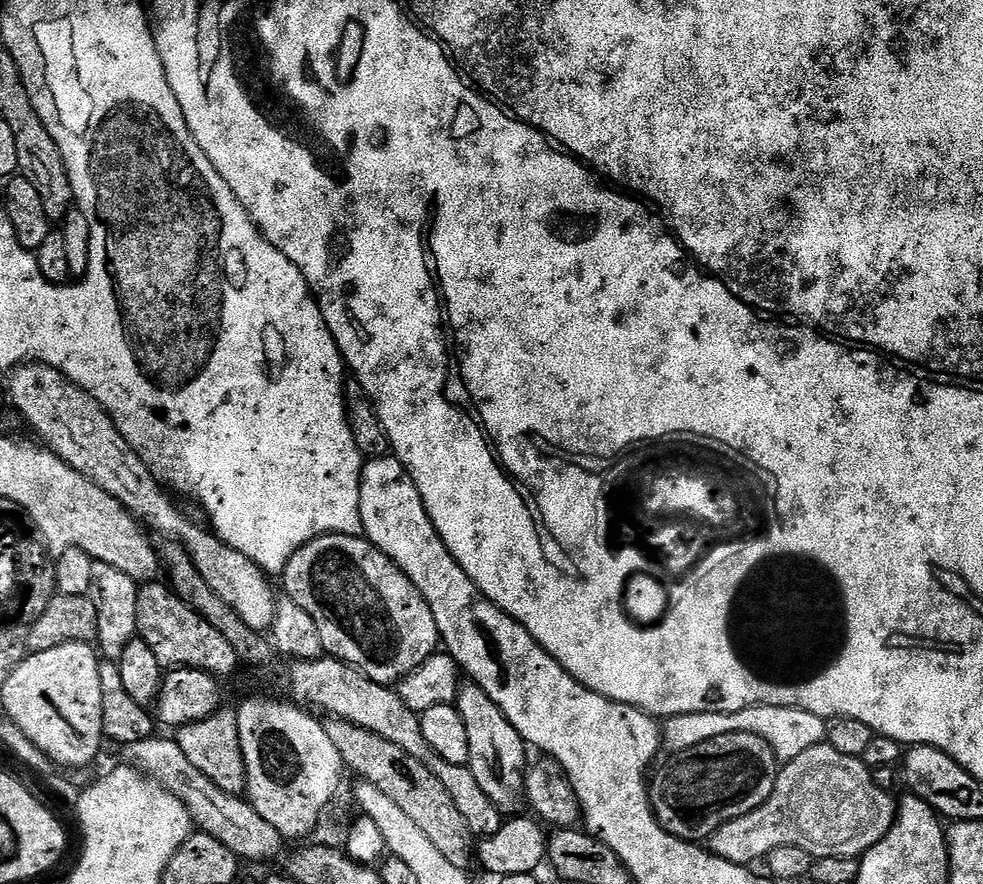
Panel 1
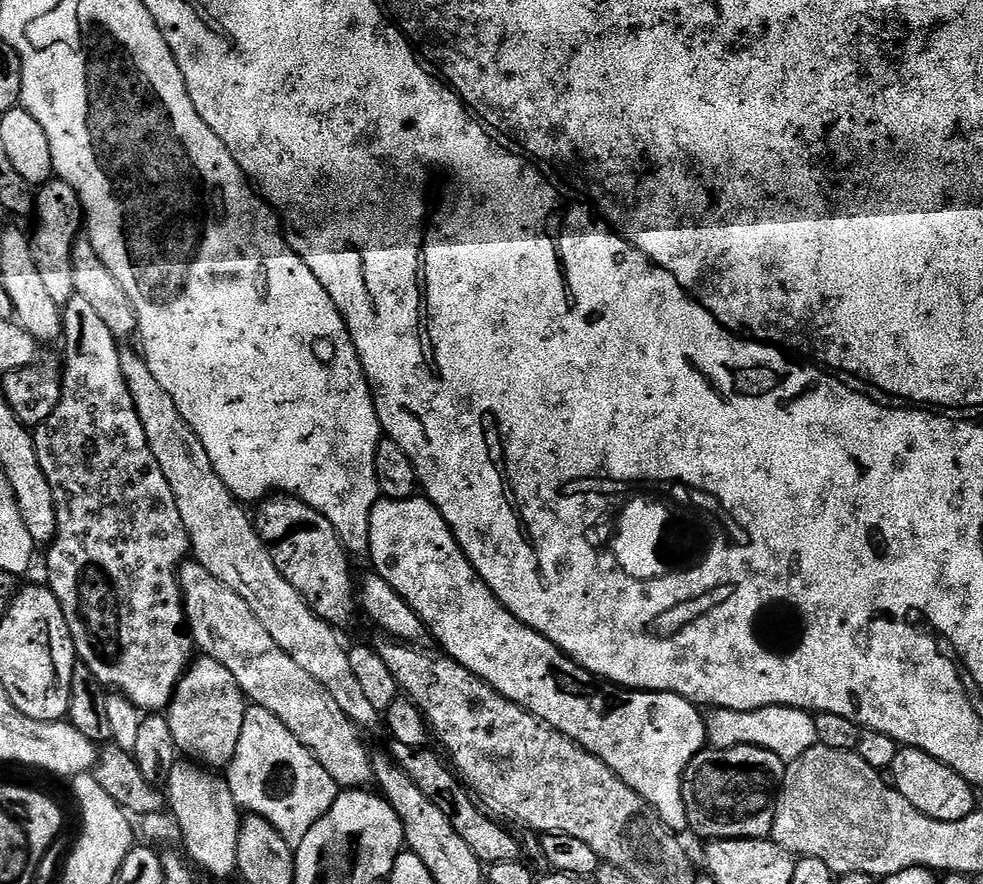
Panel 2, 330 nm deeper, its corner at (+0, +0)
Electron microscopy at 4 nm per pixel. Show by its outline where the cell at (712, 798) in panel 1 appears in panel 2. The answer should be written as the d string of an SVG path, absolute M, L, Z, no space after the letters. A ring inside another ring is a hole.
M758 746L704 747L688 763L682 778L682 802L686 802L688 828L696 831L704 842L738 838L762 840L771 837L776 798L780 795L780 785L784 782L785 767L785 760L778 758L778 754Z

